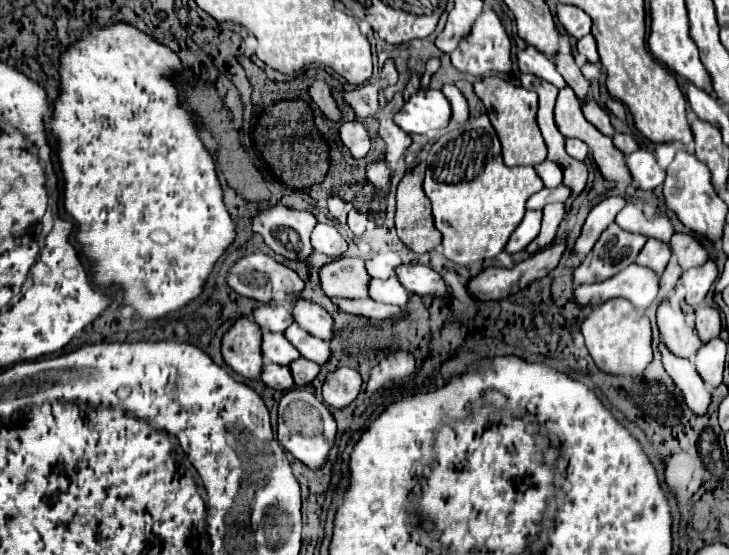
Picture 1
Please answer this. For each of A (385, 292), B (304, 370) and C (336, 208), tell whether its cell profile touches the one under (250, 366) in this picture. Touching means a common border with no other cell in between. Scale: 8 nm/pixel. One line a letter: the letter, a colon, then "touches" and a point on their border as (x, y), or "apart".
A: apart
B: apart
C: apart

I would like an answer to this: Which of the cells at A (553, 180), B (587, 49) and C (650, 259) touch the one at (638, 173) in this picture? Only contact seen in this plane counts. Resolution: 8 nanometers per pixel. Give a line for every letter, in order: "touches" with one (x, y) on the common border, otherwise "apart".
A: apart
B: apart
C: apart

